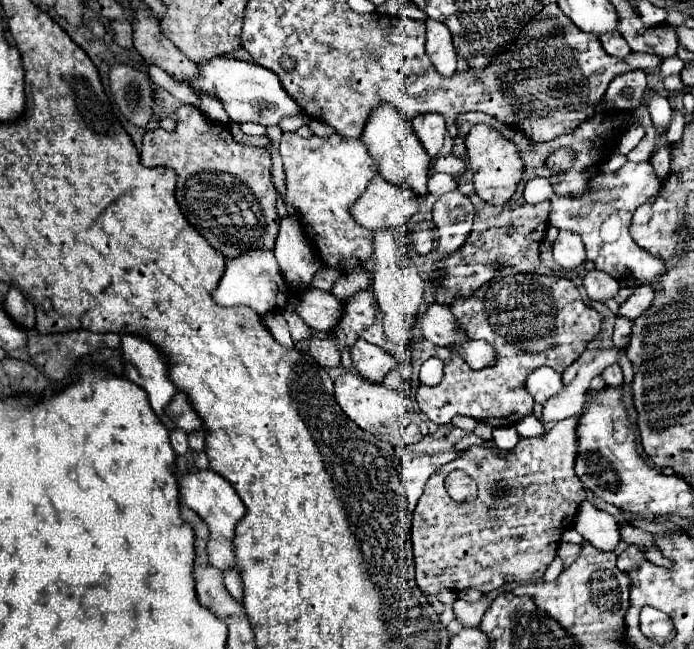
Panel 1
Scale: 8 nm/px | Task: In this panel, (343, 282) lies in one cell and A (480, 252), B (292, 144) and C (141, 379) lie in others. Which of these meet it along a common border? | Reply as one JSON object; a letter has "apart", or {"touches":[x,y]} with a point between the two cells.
{"A":"apart","B":{"touches":[352,268]},"C":"apart"}

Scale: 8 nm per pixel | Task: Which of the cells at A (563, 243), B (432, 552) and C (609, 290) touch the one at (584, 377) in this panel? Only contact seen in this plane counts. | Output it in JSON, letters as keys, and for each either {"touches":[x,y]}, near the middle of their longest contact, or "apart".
{"A":"apart","B":{"touches":[568,418]},"C":"apart"}

